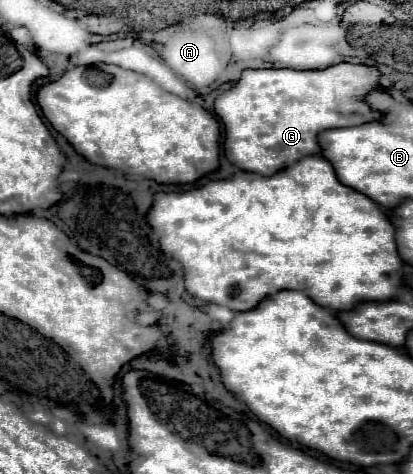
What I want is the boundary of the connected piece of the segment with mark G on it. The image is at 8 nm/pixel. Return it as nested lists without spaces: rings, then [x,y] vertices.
[[[339,63],[321,71],[245,69],[239,81],[215,99],[215,113],[225,125],[225,157],[243,171],[271,175],[271,171],[279,171],[279,167],[287,167],[287,163],[295,163],[295,159],[301,159],[303,155],[319,153],[319,143],[315,143],[319,131],[359,125],[375,115],[375,111],[363,103],[363,95],[367,95],[371,87],[381,87],[379,79],[381,73],[375,67],[351,63]]]

